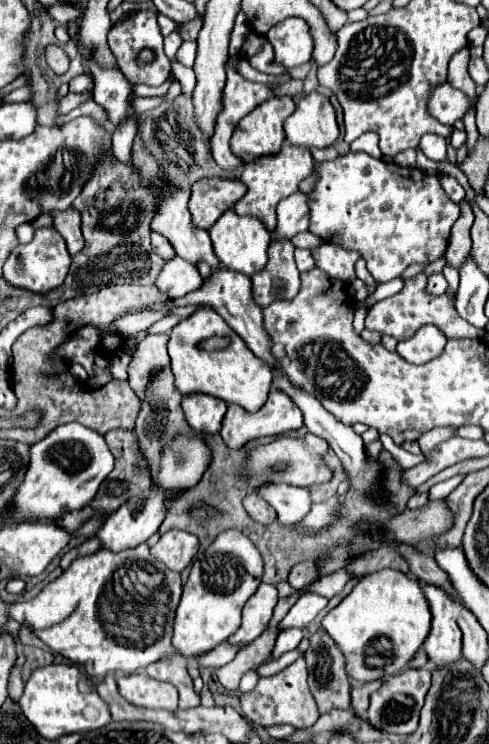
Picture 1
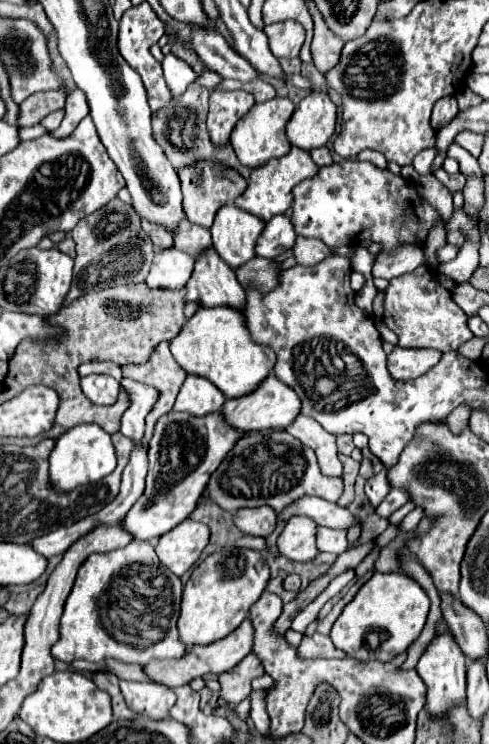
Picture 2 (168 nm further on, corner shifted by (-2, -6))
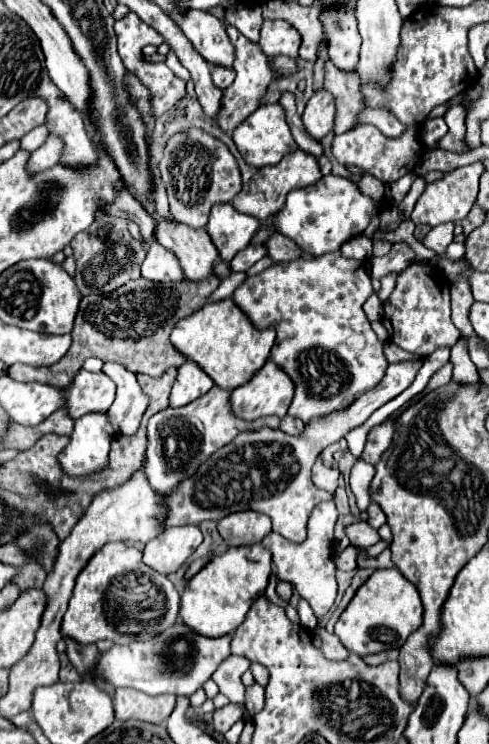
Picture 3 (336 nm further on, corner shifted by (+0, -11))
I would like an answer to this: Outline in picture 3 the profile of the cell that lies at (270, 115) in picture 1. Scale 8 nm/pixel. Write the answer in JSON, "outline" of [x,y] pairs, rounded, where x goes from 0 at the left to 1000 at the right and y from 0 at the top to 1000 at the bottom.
{"outline":[[[571,138],[534,141],[526,149],[517,149],[517,155],[509,155],[509,160],[501,160],[501,165],[493,165],[476,176],[476,190],[489,200],[489,206],[497,208],[501,219],[509,219],[517,224],[562,222],[583,211],[583,206],[607,200],[607,192],[599,192],[599,181],[583,165],[583,149]]]}

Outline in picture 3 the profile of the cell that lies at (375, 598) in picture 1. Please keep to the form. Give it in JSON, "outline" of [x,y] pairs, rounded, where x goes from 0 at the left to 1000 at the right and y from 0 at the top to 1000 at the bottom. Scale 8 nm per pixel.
{"outline":[[[771,765],[726,797],[710,819],[685,837],[685,853],[701,870],[734,883],[816,872],[828,859],[865,837],[865,810],[853,789],[816,765]]]}

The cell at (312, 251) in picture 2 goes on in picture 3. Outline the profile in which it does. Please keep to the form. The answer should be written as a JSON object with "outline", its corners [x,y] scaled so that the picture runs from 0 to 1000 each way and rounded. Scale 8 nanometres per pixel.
{"outline":[[[558,313],[542,329],[546,329],[550,345],[562,353],[595,353],[599,348],[616,345],[616,335],[607,335],[607,329],[595,327],[595,321],[583,321],[583,316],[575,313]]]}

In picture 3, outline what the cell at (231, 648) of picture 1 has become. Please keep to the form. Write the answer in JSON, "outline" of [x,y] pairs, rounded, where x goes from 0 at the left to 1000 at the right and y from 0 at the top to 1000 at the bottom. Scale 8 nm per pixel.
{"outline":[[[223,730],[202,738],[157,776],[125,837],[125,853],[166,867],[211,859],[235,867],[264,867],[276,859],[317,859],[337,845],[354,843],[366,824],[366,797],[342,773],[313,767],[288,749],[292,741],[260,730]]]}

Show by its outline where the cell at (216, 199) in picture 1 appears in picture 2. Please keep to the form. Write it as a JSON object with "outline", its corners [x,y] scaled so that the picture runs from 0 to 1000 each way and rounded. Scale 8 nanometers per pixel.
{"outline":[[[407,215],[391,223],[374,223],[362,228],[362,234],[370,242],[370,255],[374,255],[374,285],[391,301],[407,301],[415,306],[427,306],[436,301],[444,282],[456,274],[481,269],[489,261],[497,261],[505,250],[501,239],[485,228],[436,215]]]}

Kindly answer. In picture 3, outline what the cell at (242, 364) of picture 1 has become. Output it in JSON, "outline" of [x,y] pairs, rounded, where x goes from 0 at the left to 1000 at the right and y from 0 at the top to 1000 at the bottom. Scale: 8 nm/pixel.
{"outline":[[[472,402],[415,410],[395,423],[370,429],[350,448],[354,466],[382,485],[403,488],[444,520],[464,526],[501,517],[542,491],[558,458],[562,445],[526,445],[505,423]]]}

